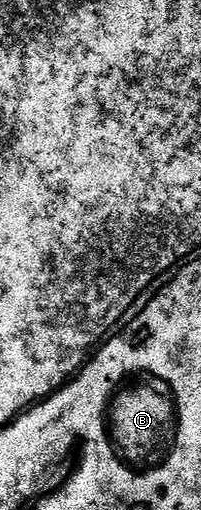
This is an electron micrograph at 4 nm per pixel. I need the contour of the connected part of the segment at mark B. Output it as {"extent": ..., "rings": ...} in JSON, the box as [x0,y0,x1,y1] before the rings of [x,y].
{"extent":[108,385,176,465],"rings":[[[126,385],[115,394],[108,412],[108,430],[111,440],[120,452],[123,460],[131,465],[146,465],[158,450],[163,450],[162,442],[171,438],[172,432],[176,427],[176,412],[174,409],[173,398],[165,390],[154,387],[130,387]]]}

